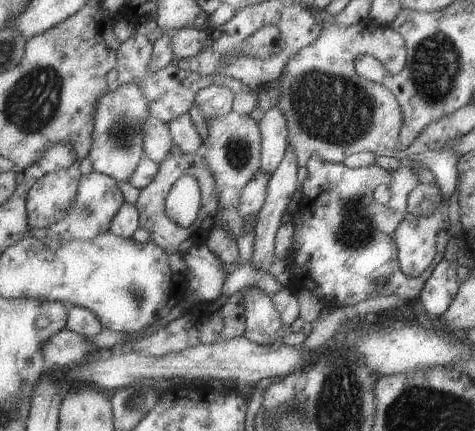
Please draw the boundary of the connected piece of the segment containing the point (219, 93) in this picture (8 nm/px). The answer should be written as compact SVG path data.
M210 84L195 96L194 105L198 105L205 120L225 115L233 109L235 94L224 85Z

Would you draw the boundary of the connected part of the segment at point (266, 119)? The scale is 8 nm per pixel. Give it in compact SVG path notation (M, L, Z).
M278 106L265 112L259 121L261 130L261 168L266 174L271 174L278 168L289 148L287 120Z

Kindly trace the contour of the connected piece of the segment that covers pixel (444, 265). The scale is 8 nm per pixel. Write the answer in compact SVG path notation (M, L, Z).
M443 258L424 283L418 300L428 307L434 316L442 316L459 291L457 263Z

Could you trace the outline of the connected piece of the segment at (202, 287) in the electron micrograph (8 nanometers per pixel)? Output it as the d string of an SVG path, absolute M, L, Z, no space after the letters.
M207 244L192 246L182 257L188 266L188 274L196 284L196 294L200 301L216 300L223 293L228 276L224 271L224 263Z

